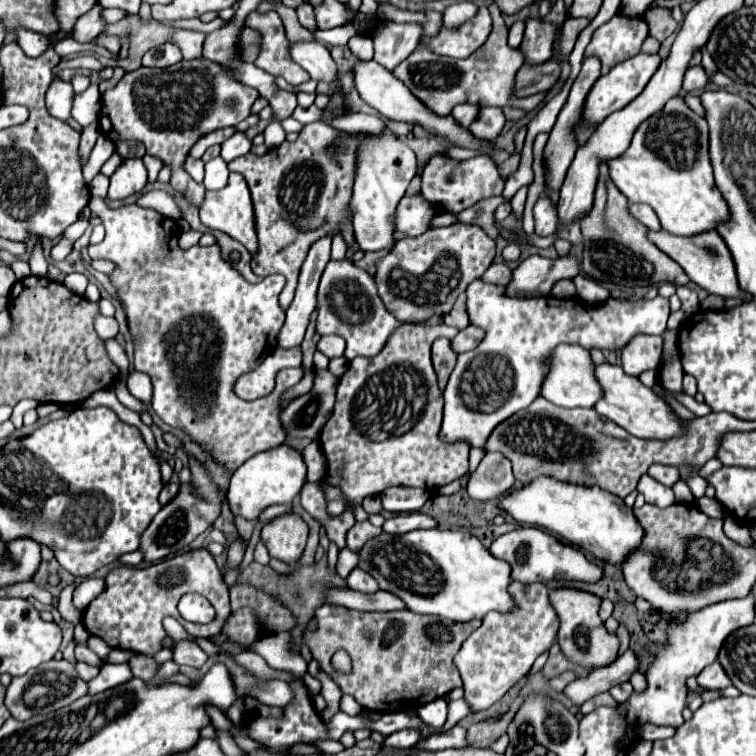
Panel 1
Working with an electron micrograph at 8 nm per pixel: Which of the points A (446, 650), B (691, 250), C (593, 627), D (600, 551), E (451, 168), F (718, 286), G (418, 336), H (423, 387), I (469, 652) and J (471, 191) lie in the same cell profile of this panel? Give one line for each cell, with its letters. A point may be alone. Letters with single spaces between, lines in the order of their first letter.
A
B F
C
D
E J
G H
I

